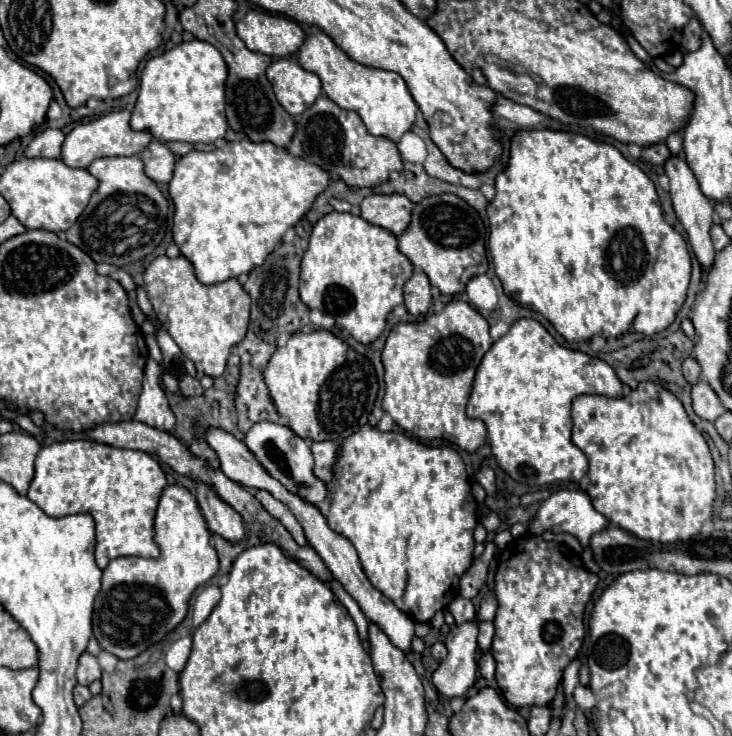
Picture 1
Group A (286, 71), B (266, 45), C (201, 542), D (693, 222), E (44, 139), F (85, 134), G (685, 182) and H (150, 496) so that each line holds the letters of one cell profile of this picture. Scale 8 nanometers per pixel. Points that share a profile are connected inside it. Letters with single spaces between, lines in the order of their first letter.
A
B
C
D G
E
F
H

